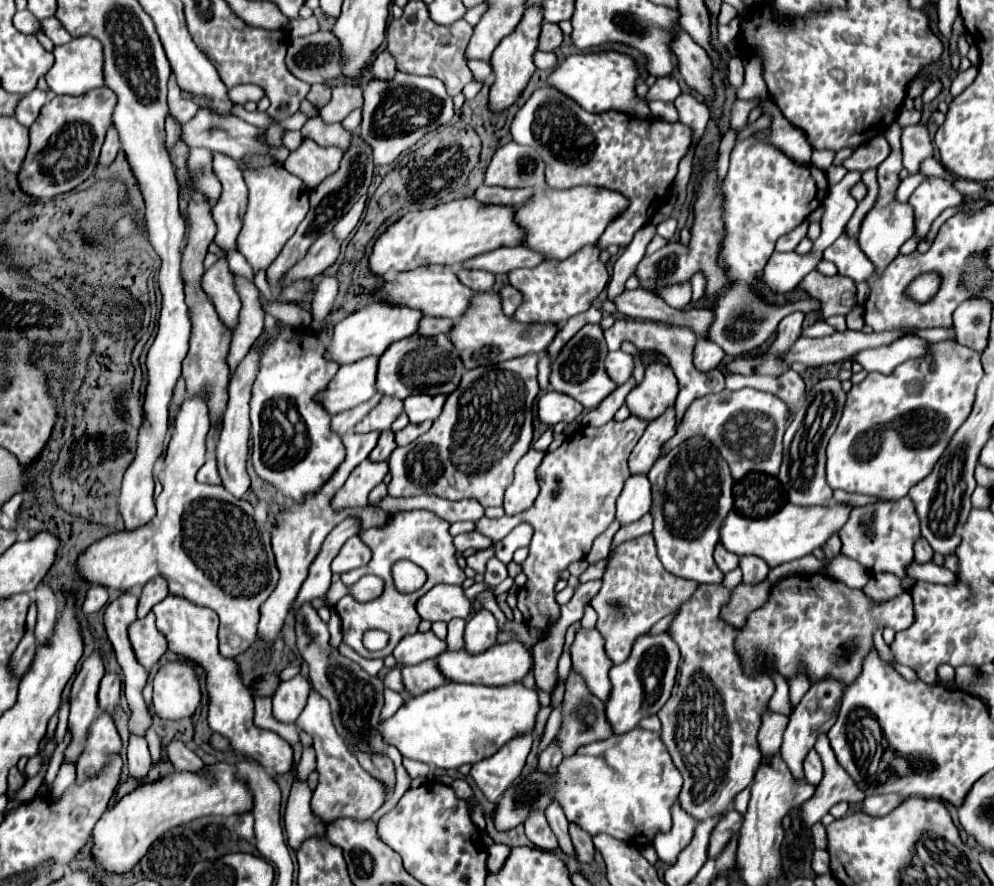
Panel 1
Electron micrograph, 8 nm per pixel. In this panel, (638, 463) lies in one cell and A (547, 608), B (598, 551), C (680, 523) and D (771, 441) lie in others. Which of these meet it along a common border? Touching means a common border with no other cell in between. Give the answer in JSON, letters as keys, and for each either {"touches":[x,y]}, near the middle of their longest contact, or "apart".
{"A":{"touches":[633,449]},"B":"apart","C":{"touches":[653,465]},"D":{"touches":[669,439]}}

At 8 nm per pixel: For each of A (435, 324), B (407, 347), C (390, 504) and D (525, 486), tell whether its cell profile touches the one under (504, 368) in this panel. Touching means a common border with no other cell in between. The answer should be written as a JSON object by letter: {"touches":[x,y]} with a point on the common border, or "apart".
{"A":"apart","B":{"touches":[458,384]},"C":{"touches":[439,498]},"D":{"touches":[513,476]}}

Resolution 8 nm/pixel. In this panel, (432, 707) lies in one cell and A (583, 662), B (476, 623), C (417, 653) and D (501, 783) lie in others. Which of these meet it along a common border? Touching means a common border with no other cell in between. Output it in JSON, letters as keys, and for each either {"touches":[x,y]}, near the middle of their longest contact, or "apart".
{"A":"apart","B":"apart","C":"apart","D":{"touches":[501,747]}}

